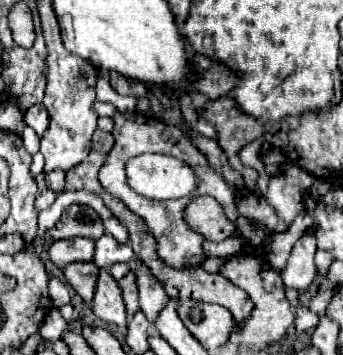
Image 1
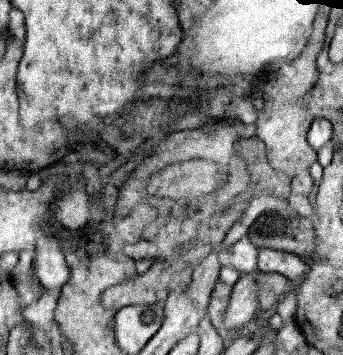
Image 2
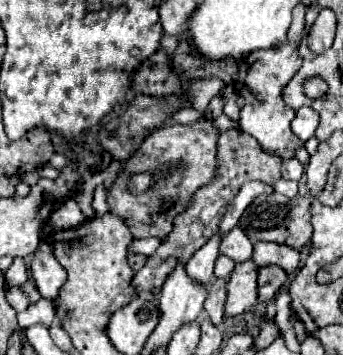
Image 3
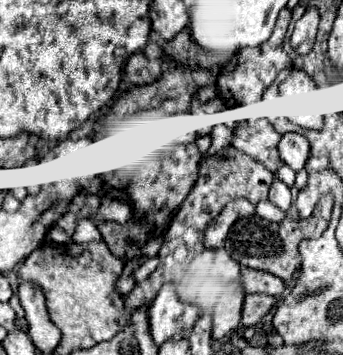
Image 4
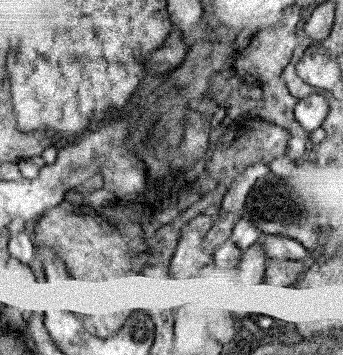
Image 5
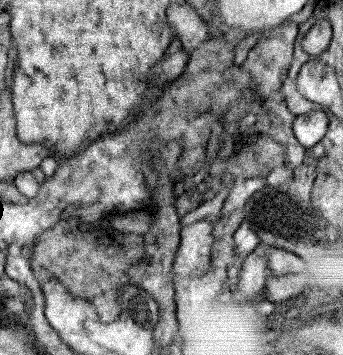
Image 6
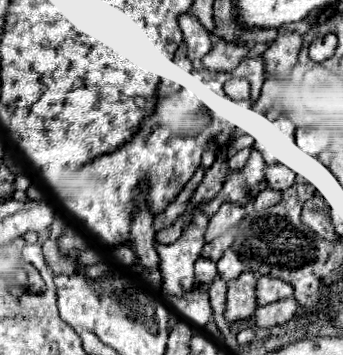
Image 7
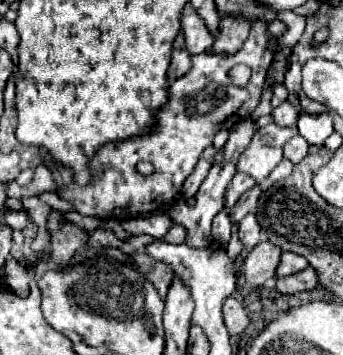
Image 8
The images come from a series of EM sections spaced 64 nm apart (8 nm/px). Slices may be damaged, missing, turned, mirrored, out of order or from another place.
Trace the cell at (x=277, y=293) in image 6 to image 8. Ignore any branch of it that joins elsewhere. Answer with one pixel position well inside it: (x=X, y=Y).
(x=304, y=281)

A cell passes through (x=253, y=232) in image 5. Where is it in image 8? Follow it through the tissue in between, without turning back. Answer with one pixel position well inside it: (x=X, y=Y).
(x=249, y=230)

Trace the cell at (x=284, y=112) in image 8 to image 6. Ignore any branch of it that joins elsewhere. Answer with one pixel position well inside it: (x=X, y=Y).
(x=285, y=136)

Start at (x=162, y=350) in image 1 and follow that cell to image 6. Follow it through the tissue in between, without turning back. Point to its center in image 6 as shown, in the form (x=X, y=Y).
(x=194, y=300)

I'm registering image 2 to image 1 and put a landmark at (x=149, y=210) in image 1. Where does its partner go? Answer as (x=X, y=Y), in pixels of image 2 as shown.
(x=203, y=215)

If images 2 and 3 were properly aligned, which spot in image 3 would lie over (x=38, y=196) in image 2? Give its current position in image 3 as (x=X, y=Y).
(x=28, y=201)

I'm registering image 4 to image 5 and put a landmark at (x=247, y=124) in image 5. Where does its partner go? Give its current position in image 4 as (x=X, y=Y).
(x=231, y=157)

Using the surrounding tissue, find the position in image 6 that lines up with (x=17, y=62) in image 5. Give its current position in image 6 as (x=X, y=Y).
(x=15, y=75)

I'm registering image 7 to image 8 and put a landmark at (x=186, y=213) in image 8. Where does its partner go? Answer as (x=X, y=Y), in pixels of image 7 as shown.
(x=165, y=247)

